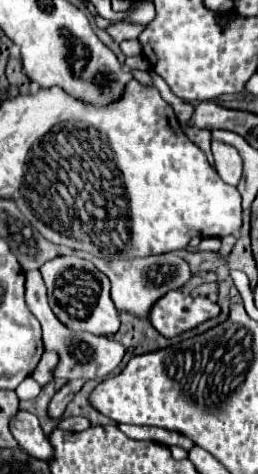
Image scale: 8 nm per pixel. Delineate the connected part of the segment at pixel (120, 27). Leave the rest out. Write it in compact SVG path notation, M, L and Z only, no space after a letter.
M118 22L106 29L116 43L127 41L127 39L137 39L145 27L137 23Z

